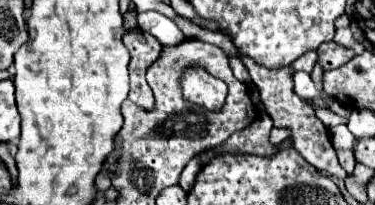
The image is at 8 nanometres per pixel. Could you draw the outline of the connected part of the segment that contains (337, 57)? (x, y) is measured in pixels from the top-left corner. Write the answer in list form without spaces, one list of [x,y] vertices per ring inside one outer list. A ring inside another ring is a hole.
[[[334,41],[324,43],[324,45],[318,49],[318,63],[322,65],[324,71],[342,67],[342,65],[346,65],[352,57],[354,57],[354,51],[352,51],[352,49],[340,47],[340,45],[336,45]]]

